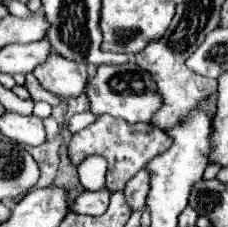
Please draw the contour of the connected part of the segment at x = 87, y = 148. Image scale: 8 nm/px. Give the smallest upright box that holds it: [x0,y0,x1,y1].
[67,115,169,193]

